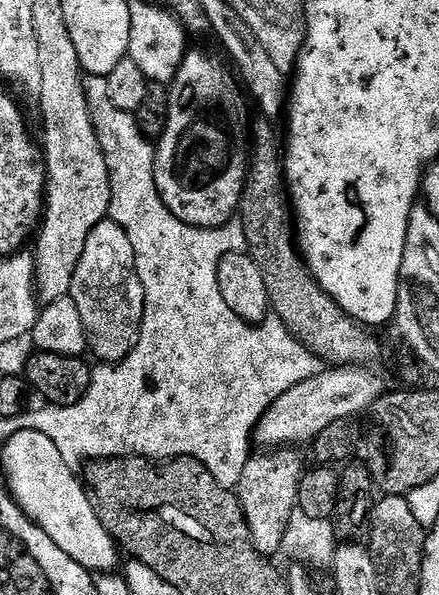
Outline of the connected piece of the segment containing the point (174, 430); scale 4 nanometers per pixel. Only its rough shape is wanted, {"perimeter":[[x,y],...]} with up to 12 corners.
{"perimeter":[[92,108],[112,218],[138,249],[142,337],[74,406],[67,455],[196,458],[239,487],[278,398],[324,371],[255,326],[138,116]]}

